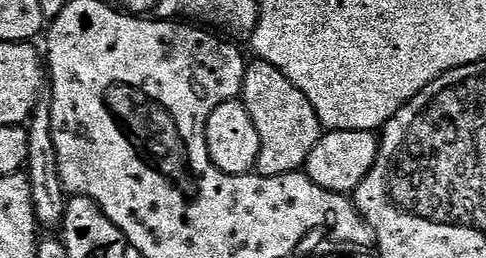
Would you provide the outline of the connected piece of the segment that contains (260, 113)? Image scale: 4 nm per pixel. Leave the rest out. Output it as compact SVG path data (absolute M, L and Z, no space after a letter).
M257 58L245 65L242 77L241 101L246 105L248 114L252 114L252 122L256 122L256 131L260 134L260 158L256 165L257 175L279 176L289 172L305 169L308 154L316 146L316 142L324 135L324 129L312 102L276 70L268 62Z

